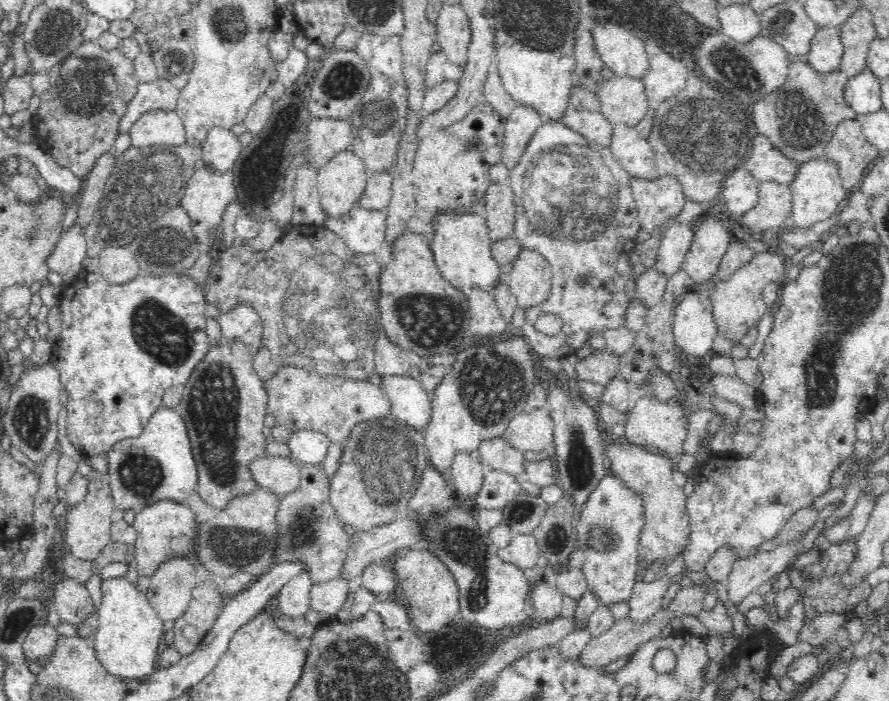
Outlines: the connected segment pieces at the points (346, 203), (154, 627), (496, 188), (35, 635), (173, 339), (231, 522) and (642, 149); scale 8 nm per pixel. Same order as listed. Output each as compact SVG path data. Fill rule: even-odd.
M340 150L317 170L317 190L328 216L341 215L356 204L369 173L351 150Z
M119 543L116 556L122 556L128 571L124 576L112 576L106 572L104 576L108 580L102 582L102 604L96 614L98 614L98 630L92 637L95 648L96 658L106 669L109 675L119 676L122 679L140 678L145 680L151 674L157 671L158 646L160 638L165 632L163 630L163 621L158 613L148 603L146 596L138 592L128 580L136 580L136 551L135 545ZM128 578L128 580L124 580Z
M494 183L484 196L486 225L492 241L511 237L515 226L515 194L509 183Z
M46 621L32 626L23 645L26 663L33 667L35 660L50 655L57 645L58 638L57 630Z
M81 268L76 278L66 286L63 286L58 299L58 307L61 316L61 333L57 343L54 344L52 360L56 363L60 374L60 382L67 392L66 434L78 452L83 455L104 455L114 444L114 441L122 437L135 437L147 423L151 412L158 407L162 407L162 397L165 390L171 388L181 389L188 381L195 366L202 360L210 346L206 335L206 318L209 306L205 300L204 286L198 283L199 278L177 275L172 272L165 274L141 274L130 282L108 282L100 270L87 272Z
M258 487L249 493L231 498L222 506L216 520L222 526L256 530L262 536L270 538L277 531L274 518L279 499L268 489Z
M624 123L613 124L609 153L617 164L632 177L654 179L658 173L655 155L650 144L632 126Z

